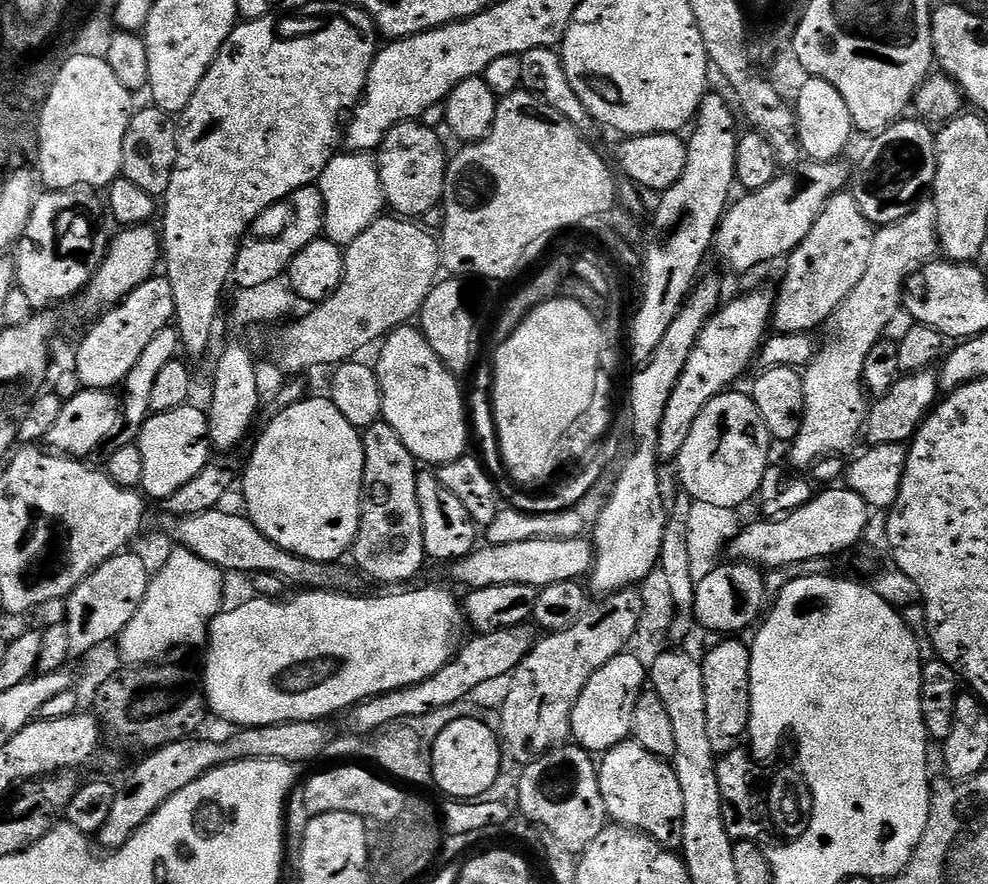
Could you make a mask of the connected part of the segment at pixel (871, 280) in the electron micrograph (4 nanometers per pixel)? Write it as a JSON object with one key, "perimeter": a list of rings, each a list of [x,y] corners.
{"perimeter":[[[921,199],[906,218],[883,225],[877,231],[874,246],[870,249],[870,266],[866,266],[862,282],[858,282],[858,286],[854,286],[840,303],[830,324],[832,337],[822,344],[816,357],[803,369],[806,406],[802,430],[790,444],[792,460],[798,467],[811,469],[825,456],[848,454],[856,443],[861,443],[870,407],[864,387],[866,354],[870,354],[887,333],[884,331],[891,326],[892,319],[901,315],[904,283],[909,276],[915,269],[932,263],[939,252],[938,214],[931,199]]]}

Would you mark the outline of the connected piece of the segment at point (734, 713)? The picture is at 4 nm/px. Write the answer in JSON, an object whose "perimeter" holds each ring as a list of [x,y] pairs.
{"perimeter":[[[724,638],[721,644],[716,644],[705,656],[704,685],[706,686],[706,722],[710,730],[712,751],[717,754],[731,752],[737,747],[736,740],[745,735],[750,718],[750,662],[752,649],[740,638]]]}

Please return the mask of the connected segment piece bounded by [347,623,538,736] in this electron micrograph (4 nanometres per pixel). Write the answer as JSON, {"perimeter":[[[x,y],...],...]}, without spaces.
{"perimeter":[[[527,623],[516,624],[512,628],[499,628],[473,637],[473,640],[468,638],[461,643],[452,661],[442,666],[438,674],[426,678],[421,684],[412,684],[409,688],[399,688],[393,692],[383,692],[380,696],[363,700],[356,705],[347,713],[348,724],[352,727],[349,729],[357,736],[369,736],[398,718],[430,714],[434,710],[442,710],[442,706],[469,699],[475,688],[480,688],[483,684],[492,684],[503,676],[504,679],[511,677],[512,671],[520,665],[522,658],[526,658],[526,654],[530,654],[533,644],[538,639],[537,633]]]}

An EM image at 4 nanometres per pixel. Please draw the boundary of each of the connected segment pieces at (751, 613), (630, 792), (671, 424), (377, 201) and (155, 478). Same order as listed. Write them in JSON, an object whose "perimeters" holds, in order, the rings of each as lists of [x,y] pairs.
{"perimeters":[[[[721,563],[706,578],[695,582],[695,623],[701,629],[704,627],[709,628],[712,632],[724,632],[720,634],[744,634],[740,632],[746,631],[748,627],[751,629],[761,619],[762,613],[765,611],[765,573],[755,564],[727,563]]],[[[631,738],[614,746],[609,752],[603,753],[598,760],[600,774],[600,789],[602,798],[606,802],[609,817],[617,825],[626,828],[636,828],[652,836],[663,848],[673,850],[680,848],[682,842],[682,822],[686,814],[686,805],[682,803],[682,786],[678,782],[675,767],[665,757],[655,756],[646,746],[642,746]]],[[[748,290],[743,293],[745,296],[740,296],[729,304],[727,301],[702,330],[662,414],[658,430],[658,452],[665,461],[675,461],[682,446],[686,446],[686,438],[690,434],[690,426],[694,426],[694,418],[702,414],[704,407],[714,397],[729,391],[735,385],[732,383],[757,359],[760,346],[769,335],[770,325],[774,320],[773,293],[764,291]]],[[[341,151],[328,163],[318,187],[324,199],[323,239],[341,246],[352,244],[386,208],[382,182],[375,159],[366,152]]],[[[192,407],[157,412],[149,416],[142,426],[138,441],[142,454],[140,488],[149,501],[163,502],[170,499],[175,492],[182,490],[182,486],[186,486],[186,482],[198,478],[198,474],[210,462],[208,417],[203,407]]]]}

